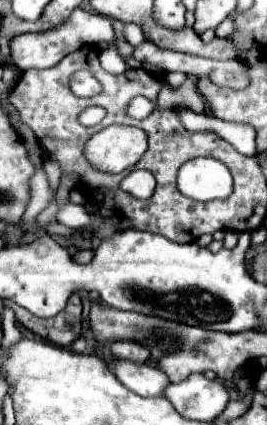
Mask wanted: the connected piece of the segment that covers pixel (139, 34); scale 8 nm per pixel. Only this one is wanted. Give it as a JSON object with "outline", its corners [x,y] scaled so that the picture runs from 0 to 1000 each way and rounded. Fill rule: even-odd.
{"outline":[[[461,54],[461,82],[468,82],[468,92],[476,92],[498,111],[513,111],[513,106],[543,92],[536,73],[528,73],[513,59],[498,59],[498,54]]]}

